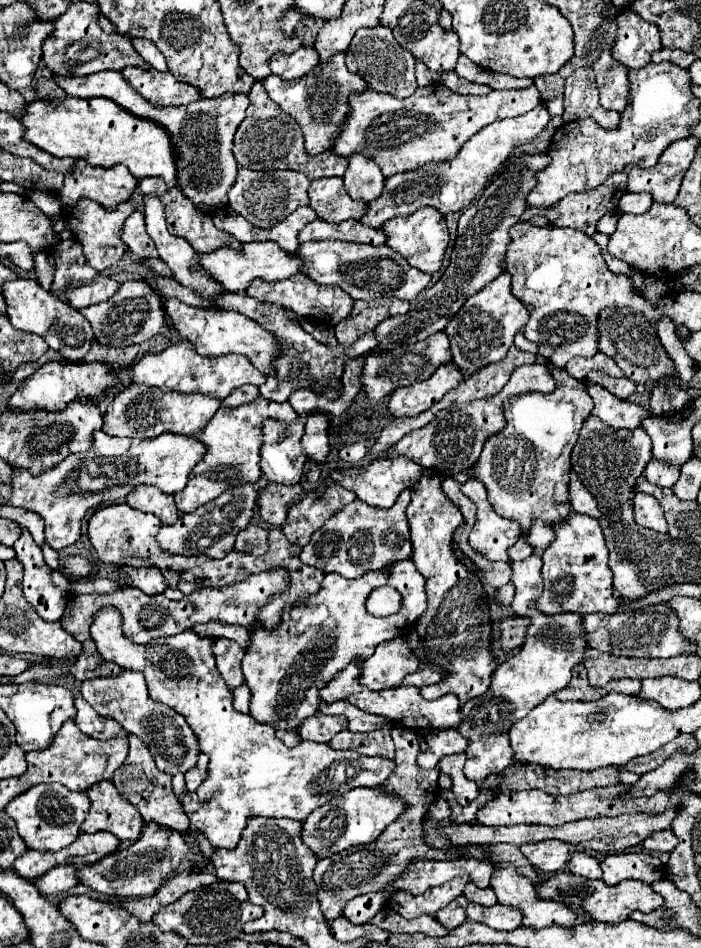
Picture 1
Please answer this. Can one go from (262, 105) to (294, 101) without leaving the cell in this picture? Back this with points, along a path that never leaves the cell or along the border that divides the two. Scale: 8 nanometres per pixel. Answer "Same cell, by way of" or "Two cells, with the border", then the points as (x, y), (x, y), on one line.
Two cells, with the border (263, 81), (266, 93), (268, 93), (270, 99), (273, 99), (288, 115), (291, 115), (300, 126), (300, 129), (302, 129), (306, 151), (310, 154)

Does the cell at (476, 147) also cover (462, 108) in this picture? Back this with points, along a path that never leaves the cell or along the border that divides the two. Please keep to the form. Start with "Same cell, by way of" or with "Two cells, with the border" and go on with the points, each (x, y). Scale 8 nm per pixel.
Two cells, with the border (440, 163), (455, 159), (464, 143), (467, 143), (468, 139), (471, 139), (478, 131), (483, 130), (485, 126), (508, 118)

